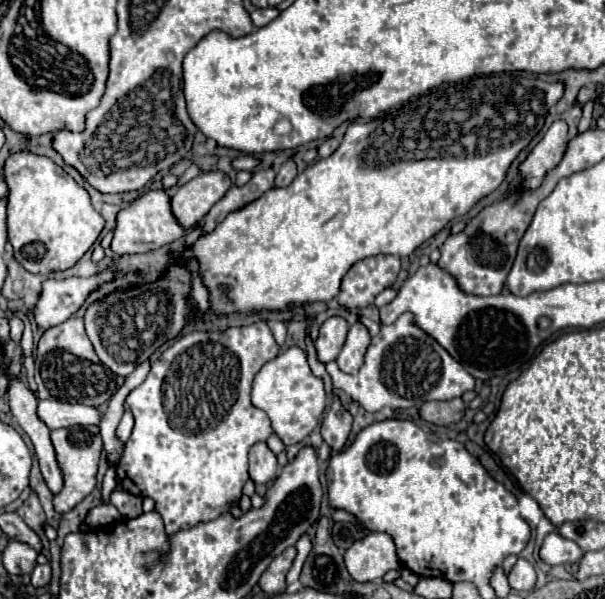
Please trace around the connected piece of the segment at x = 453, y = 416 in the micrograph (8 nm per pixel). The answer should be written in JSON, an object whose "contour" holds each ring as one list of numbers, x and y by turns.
{"contour":[[452,398,446,402,430,400,430,402,422,404,420,416,422,416,422,420,432,422,436,426,450,426,464,416,464,402,462,402,462,398]]}

